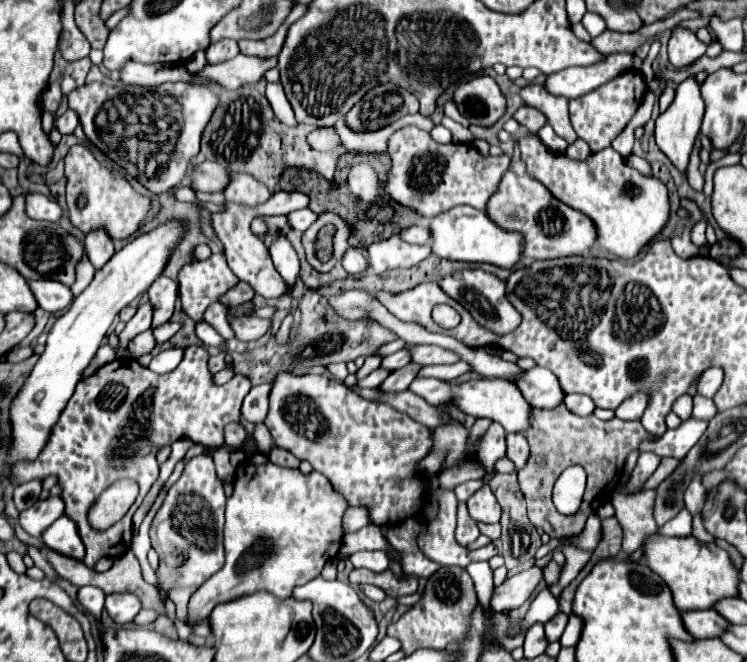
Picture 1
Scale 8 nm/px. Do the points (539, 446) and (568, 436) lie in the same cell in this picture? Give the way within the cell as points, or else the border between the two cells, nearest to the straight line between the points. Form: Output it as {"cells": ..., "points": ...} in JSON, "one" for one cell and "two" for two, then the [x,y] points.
{"cells":"one","points":[[553,437]]}

